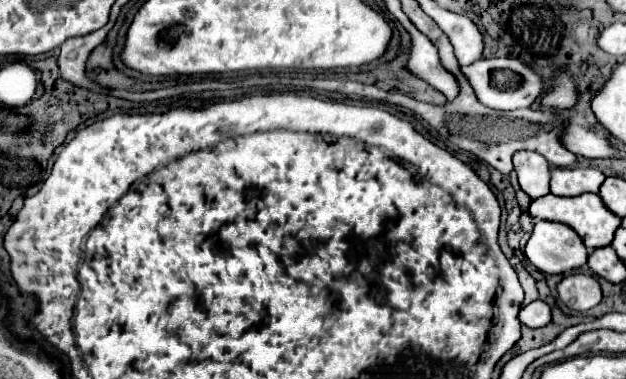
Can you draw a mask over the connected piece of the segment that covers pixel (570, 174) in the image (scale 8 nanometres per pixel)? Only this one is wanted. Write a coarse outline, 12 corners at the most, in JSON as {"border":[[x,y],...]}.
{"border":[[597,168],[551,172],[551,194],[597,194],[605,176]]}

